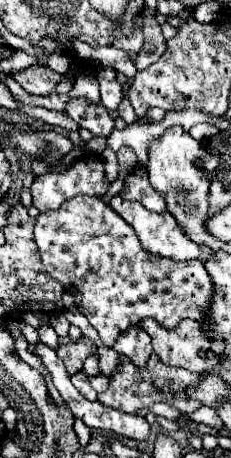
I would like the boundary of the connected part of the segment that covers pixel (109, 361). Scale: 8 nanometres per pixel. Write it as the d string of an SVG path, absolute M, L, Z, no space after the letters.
M93 335L93 343L97 345L97 355L99 355L99 369L101 369L101 373L105 373L107 377L111 377L111 373L117 369L119 353L113 351L111 347L107 349L107 345L99 339L99 335Z

